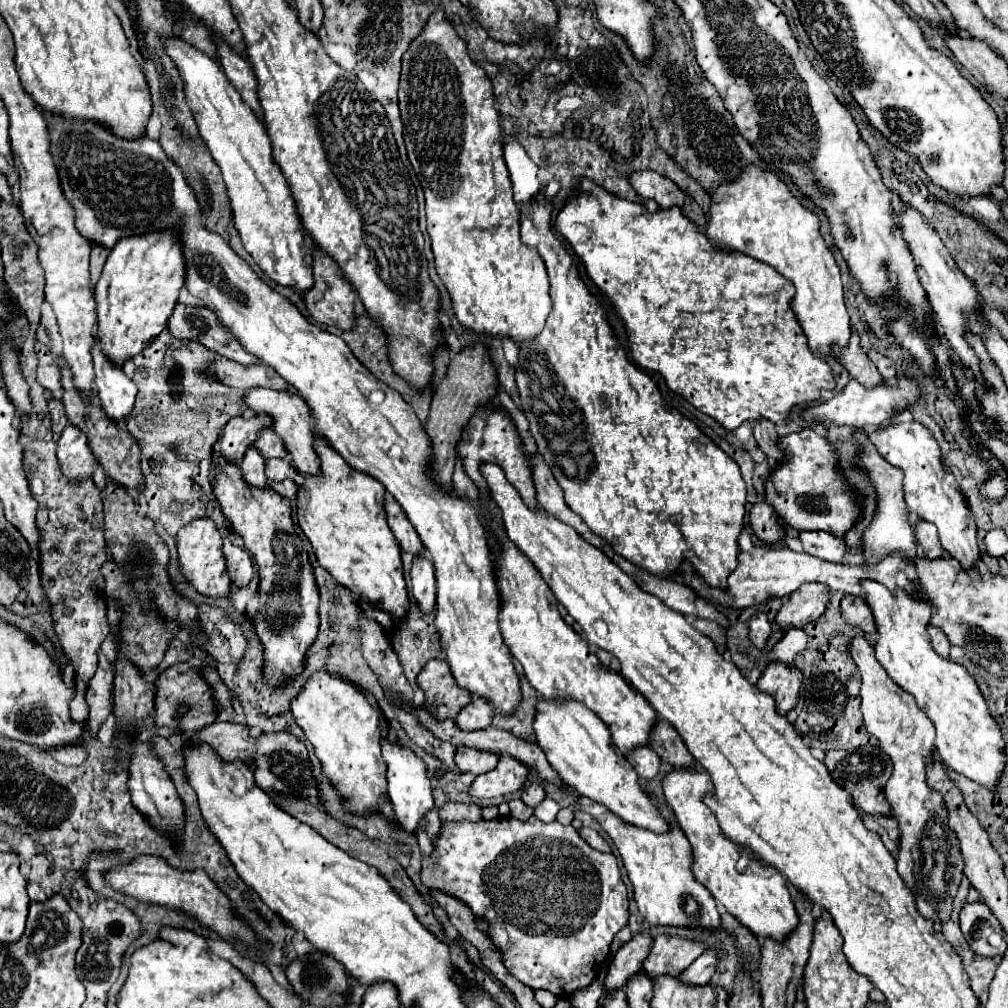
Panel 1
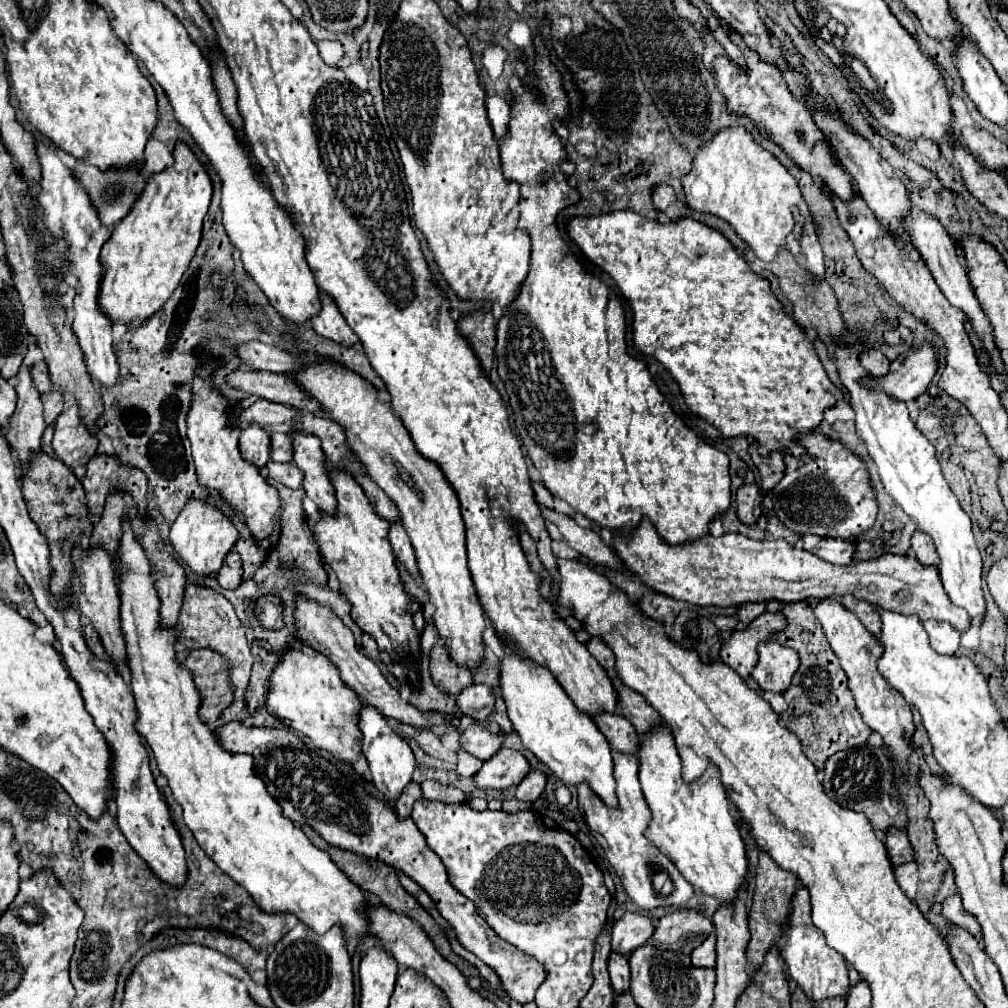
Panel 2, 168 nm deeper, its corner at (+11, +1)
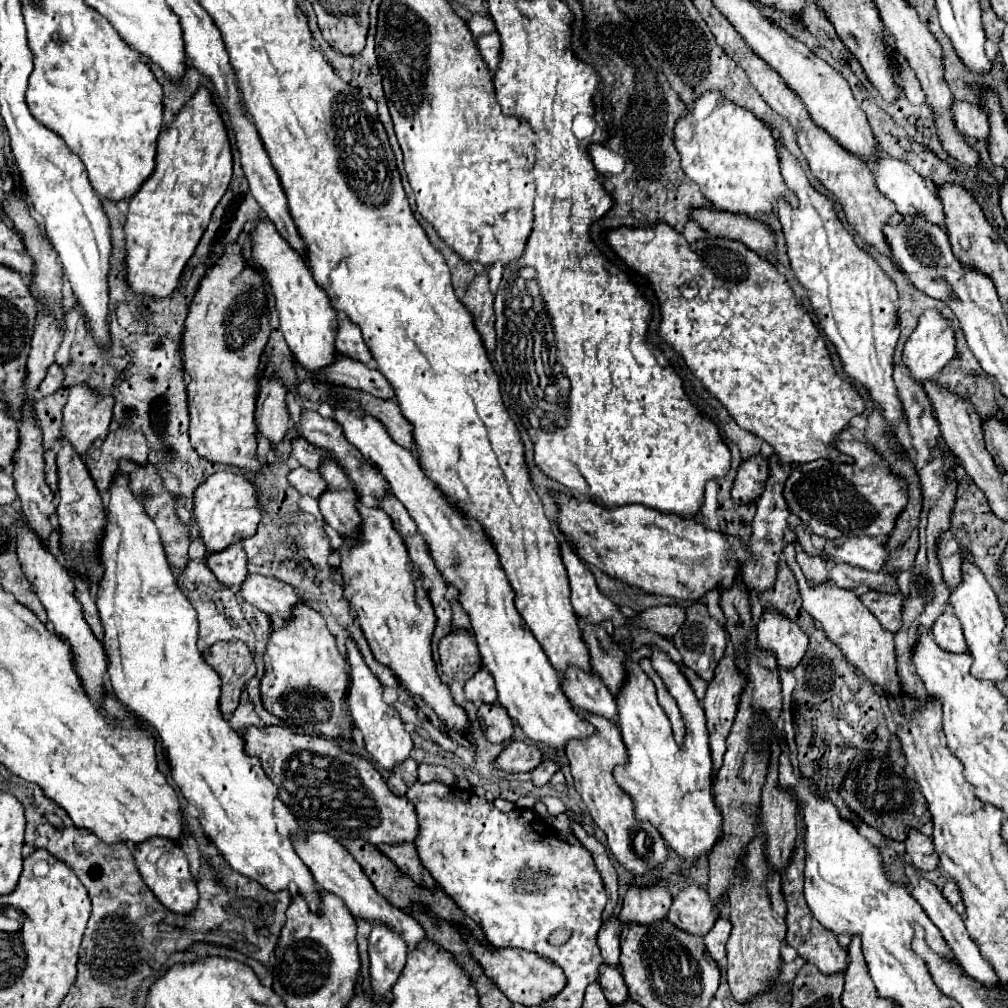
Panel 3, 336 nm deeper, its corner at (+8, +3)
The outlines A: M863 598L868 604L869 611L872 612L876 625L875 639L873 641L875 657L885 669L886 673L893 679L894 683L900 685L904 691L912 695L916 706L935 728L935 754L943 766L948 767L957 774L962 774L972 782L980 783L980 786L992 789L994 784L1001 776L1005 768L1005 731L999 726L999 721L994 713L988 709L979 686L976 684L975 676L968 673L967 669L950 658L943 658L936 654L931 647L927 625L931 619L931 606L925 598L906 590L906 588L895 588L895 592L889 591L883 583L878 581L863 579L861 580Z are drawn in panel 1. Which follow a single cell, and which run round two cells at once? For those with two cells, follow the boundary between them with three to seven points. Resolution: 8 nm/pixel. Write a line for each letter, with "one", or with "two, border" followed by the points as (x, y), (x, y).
A: one

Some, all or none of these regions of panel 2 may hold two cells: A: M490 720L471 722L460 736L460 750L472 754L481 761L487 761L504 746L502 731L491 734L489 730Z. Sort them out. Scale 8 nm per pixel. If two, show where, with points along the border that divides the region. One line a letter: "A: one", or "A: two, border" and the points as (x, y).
A: one

